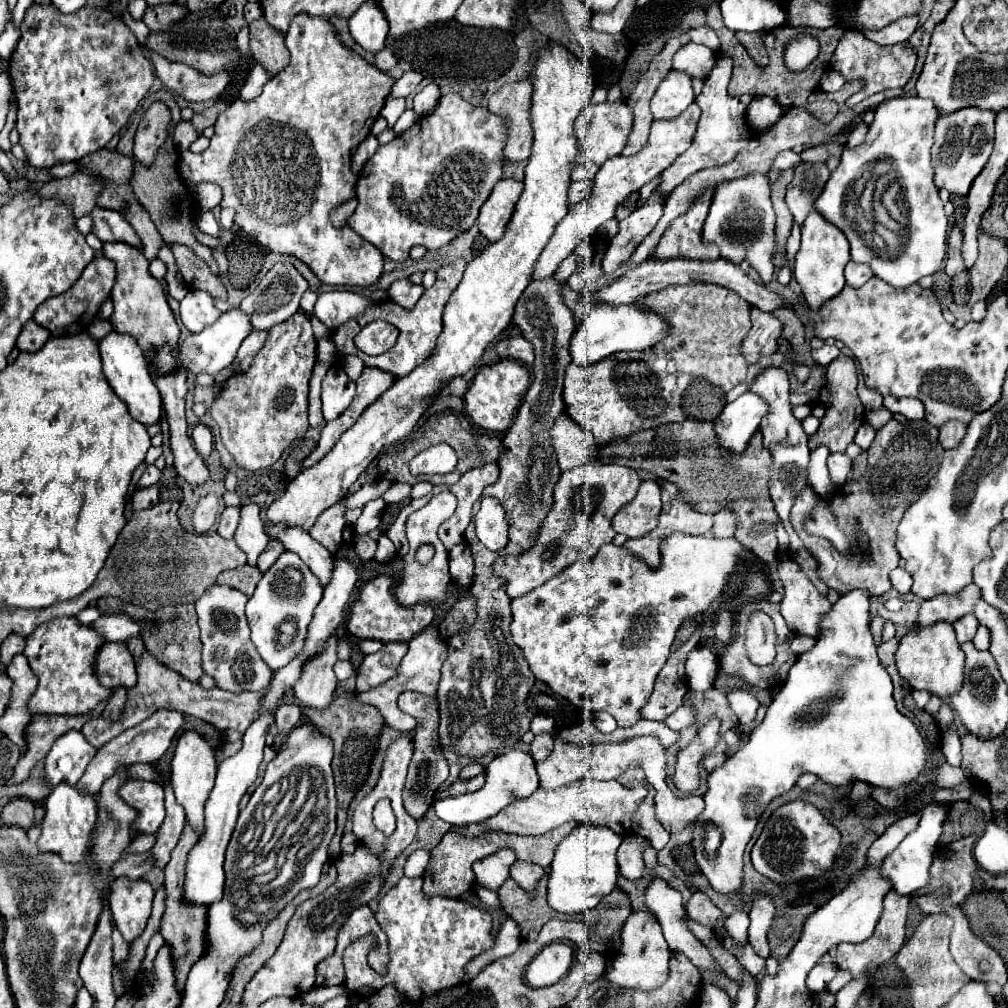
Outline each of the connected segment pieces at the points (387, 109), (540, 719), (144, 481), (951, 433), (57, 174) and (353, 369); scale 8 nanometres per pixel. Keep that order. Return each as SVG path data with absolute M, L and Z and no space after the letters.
M389 98L383 106L383 118L387 118L389 126L393 126L397 122L397 118L405 112L405 98Z
M537 714L533 720L531 720L531 732L537 736L537 734L551 734L555 732L555 722L551 716L543 716L543 714Z
M149 466L147 470L145 470L145 474L141 476L141 480L139 480L139 488L145 488L145 486L151 486L151 484L157 484L161 480L161 470L157 468L157 466Z
M955 420L945 422L945 424L939 428L939 444L941 444L945 450L955 448L955 446L961 442L963 434L965 434L965 424L963 424L963 422L955 422Z
M67 162L67 164L53 166L49 172L51 172L53 178L67 178L67 176L71 176L75 172L75 162Z
M345 356L343 358L343 368L351 376L351 380L357 380L359 374L361 374L361 370L363 370L363 362L357 356Z

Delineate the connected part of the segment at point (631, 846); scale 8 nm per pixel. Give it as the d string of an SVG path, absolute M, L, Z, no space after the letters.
M629 836L623 840L619 852L617 852L617 860L619 860L619 870L623 876L637 880L643 876L643 854L639 850L639 846L643 846L645 840L639 836Z

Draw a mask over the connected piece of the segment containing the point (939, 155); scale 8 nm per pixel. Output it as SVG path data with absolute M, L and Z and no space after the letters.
M965 108L955 114L941 116L935 124L935 144L933 144L933 170L935 186L945 188L951 194L965 196L971 182L987 164L995 138L995 112L981 108Z

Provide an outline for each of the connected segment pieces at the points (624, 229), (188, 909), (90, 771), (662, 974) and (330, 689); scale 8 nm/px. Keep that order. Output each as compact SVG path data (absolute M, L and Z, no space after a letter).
M653 194L641 208L637 208L629 218L619 222L619 234L609 242L603 256L603 272L613 274L623 266L635 252L637 244L653 230L663 214L663 198Z
M185 826L185 832L181 834L179 844L171 852L171 862L165 866L165 912L161 918L161 934L165 942L171 942L175 946L175 972L179 974L179 990L183 990L187 974L191 966L205 956L207 950L207 912L209 906L191 904L183 898L183 884L185 884L185 864L187 854L197 844L197 834L191 830L191 826Z
M157 710L151 718L143 720L141 724L121 732L117 738L113 738L111 742L107 742L105 746L99 748L97 756L91 760L91 764L87 766L83 778L79 780L79 788L85 788L91 794L97 794L103 780L109 778L117 766L121 764L135 764L135 762L157 762L173 744L175 736L181 734L185 730L185 714L181 712L173 712L173 710Z
M633 912L621 932L621 948L619 956L613 960L609 982L619 986L631 986L631 988L659 988L667 980L669 972L669 946L663 938L661 926L649 912Z
M331 636L331 646L327 646L327 654L321 654L303 670L303 678L299 680L299 686L295 686L295 698L299 700L299 706L313 708L313 710L325 710L337 688L337 678L333 672L333 664L337 662L335 654L337 636Z

